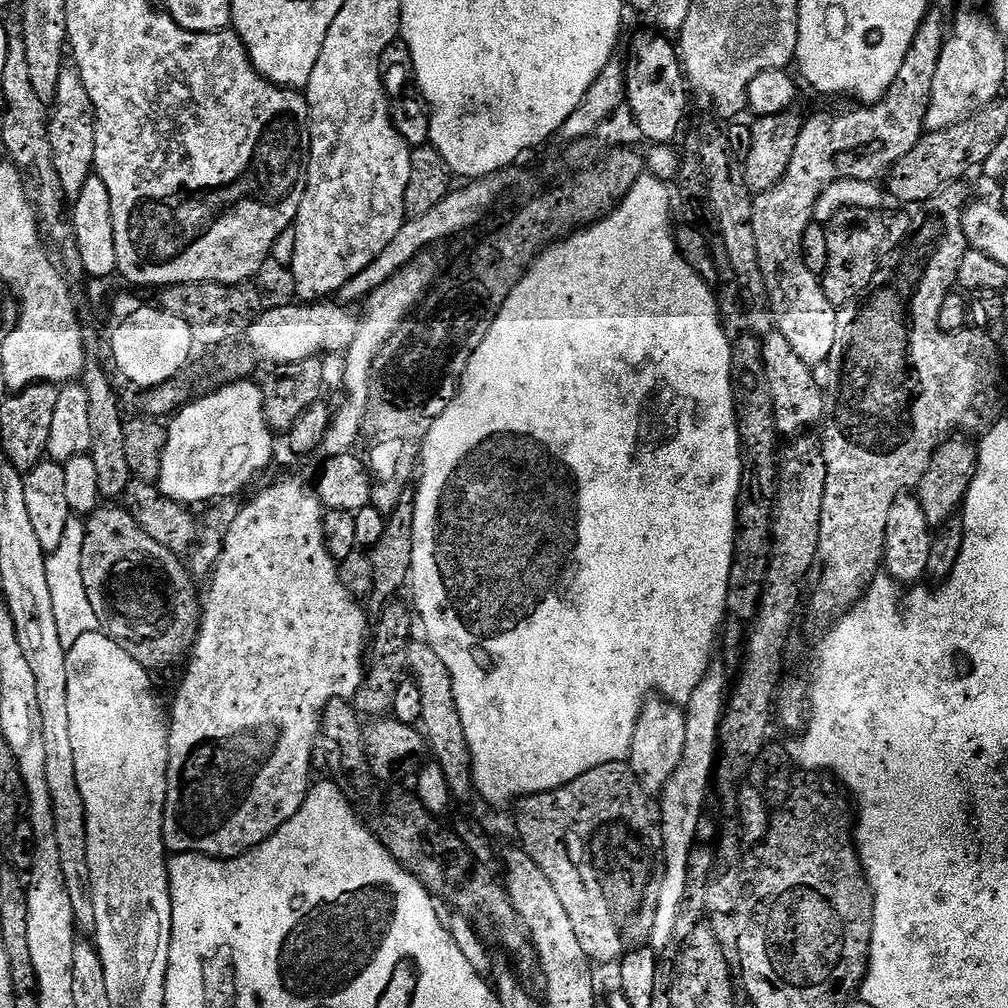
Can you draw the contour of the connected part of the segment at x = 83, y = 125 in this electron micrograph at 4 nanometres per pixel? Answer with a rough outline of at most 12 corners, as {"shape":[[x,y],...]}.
{"shape":[[65,66],[48,121],[65,197],[93,175],[94,102]]}

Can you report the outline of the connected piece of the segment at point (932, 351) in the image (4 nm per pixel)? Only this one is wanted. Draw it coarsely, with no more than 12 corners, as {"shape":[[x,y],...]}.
{"shape":[[969,200],[927,201],[836,313],[812,612],[884,562],[938,446],[1001,419],[995,342],[938,310]]}

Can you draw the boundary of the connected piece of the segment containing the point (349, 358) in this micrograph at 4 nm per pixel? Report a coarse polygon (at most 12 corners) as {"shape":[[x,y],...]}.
{"shape":[[415,256],[363,301],[344,360],[345,398],[324,433],[325,457],[357,443],[372,363],[440,264]]}

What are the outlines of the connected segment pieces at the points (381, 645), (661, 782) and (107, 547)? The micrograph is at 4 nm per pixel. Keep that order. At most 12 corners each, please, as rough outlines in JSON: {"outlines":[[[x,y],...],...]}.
{"outlines":[[[389,602],[375,621],[365,676],[352,699],[363,717],[393,706],[409,673],[409,605]],[[649,698],[626,763],[663,793],[686,748],[685,709]],[[124,506],[87,517],[82,586],[143,668],[191,653],[186,564]]]}

